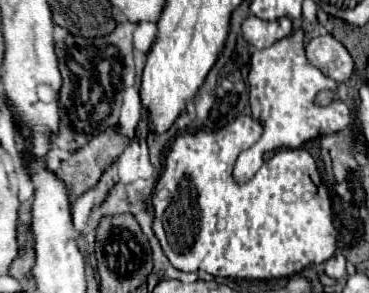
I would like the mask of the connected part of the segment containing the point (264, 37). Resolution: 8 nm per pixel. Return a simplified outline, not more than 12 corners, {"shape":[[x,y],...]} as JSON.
{"shape":[[291,18],[243,20],[243,38],[267,48],[293,32]]}

